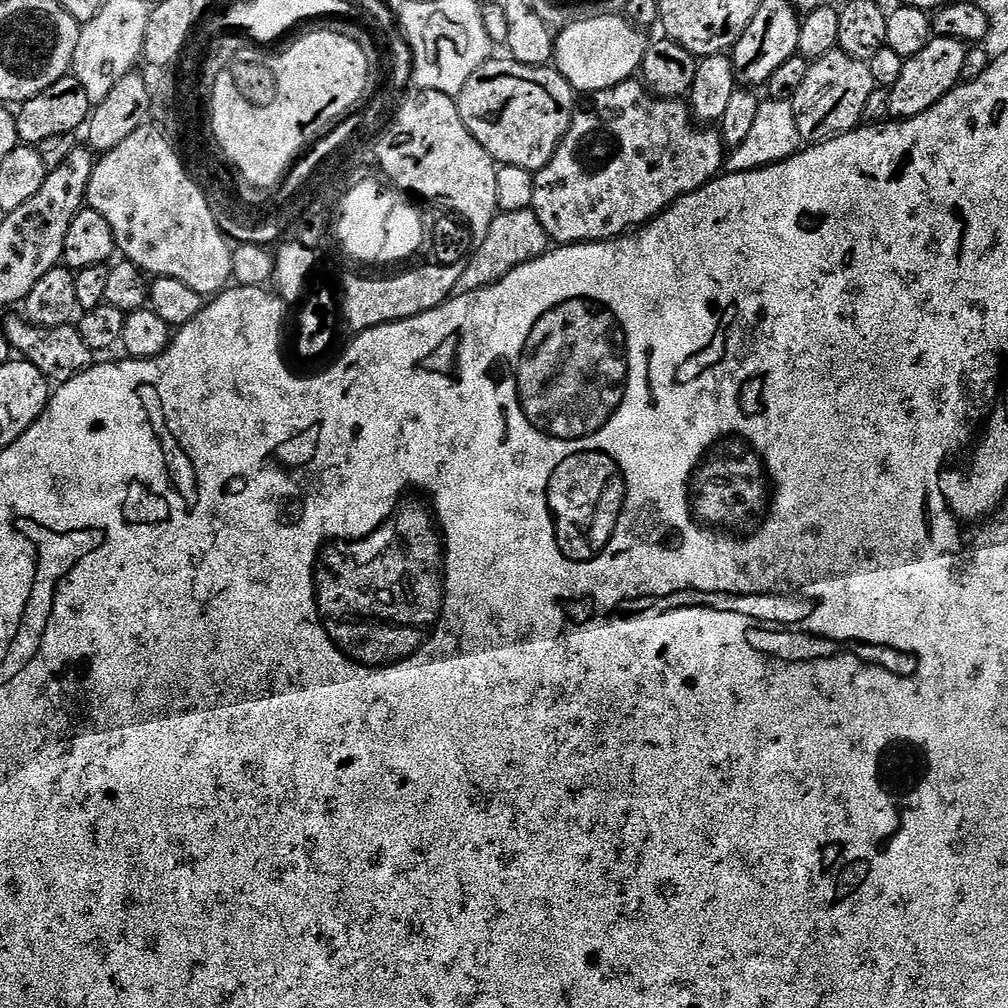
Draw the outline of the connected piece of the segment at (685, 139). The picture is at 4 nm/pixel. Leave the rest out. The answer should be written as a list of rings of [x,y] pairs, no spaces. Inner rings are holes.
[[[633,78],[624,80],[618,86],[607,88],[601,92],[591,93],[588,105],[581,107],[572,118],[572,124],[568,128],[568,133],[564,136],[564,141],[560,143],[554,158],[545,168],[540,169],[534,176],[534,198],[532,208],[536,217],[540,219],[543,226],[549,232],[551,239],[557,245],[579,244],[581,242],[603,242],[615,240],[641,226],[653,221],[657,216],[668,211],[680,197],[688,192],[696,192],[703,184],[709,184],[721,175],[726,164],[726,141],[715,127],[701,126],[694,119],[693,109],[680,98],[657,98],[639,79]]]

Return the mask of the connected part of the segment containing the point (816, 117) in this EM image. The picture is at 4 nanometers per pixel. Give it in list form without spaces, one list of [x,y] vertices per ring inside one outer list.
[[[837,50],[813,59],[809,64],[812,65],[809,66],[796,97],[791,97],[790,100],[796,110],[801,141],[823,142],[846,132],[855,132],[861,127],[863,120],[860,119],[863,118],[876,88],[878,89],[878,79],[871,63]]]

